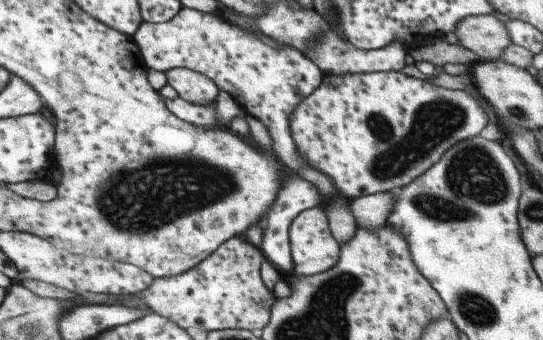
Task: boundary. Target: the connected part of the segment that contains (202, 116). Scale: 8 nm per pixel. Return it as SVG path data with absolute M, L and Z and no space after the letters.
M220 91L216 105L200 105L200 103L190 103L182 97L167 99L166 105L172 110L174 115L182 118L188 123L198 127L216 129L228 128L230 121L234 117L245 117L246 112L243 107L234 99L233 95L225 91Z

